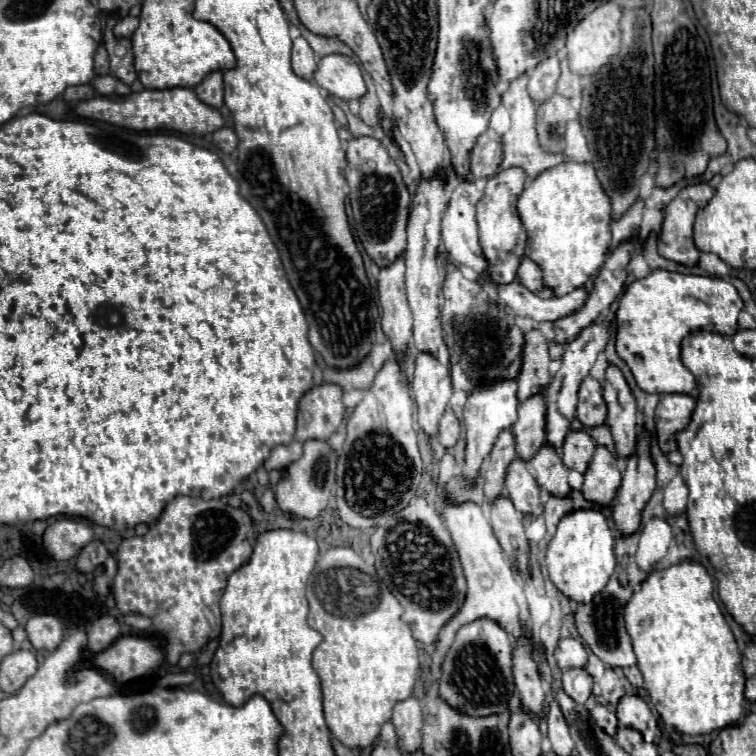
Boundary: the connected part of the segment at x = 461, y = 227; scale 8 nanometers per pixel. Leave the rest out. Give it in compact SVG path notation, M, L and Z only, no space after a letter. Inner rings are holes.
M459 182L457 188L451 194L445 218L441 222L441 236L443 236L443 246L449 254L449 260L455 262L457 266L467 266L471 268L475 274L489 274L489 264L487 258L483 256L483 250L479 246L479 238L477 238L477 220L475 220L475 204L481 200L483 192L479 190L477 184L473 182Z

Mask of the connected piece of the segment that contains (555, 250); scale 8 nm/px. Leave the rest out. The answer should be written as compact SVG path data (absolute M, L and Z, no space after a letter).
M571 160L541 172L525 186L517 210L529 236L525 256L539 264L543 282L555 296L585 286L599 272L611 244L611 200L603 192L593 164Z

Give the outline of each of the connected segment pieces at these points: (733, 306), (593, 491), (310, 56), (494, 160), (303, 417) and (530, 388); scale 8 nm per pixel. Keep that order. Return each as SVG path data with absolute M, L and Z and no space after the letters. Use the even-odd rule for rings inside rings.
M653 270L649 276L635 280L627 286L625 294L619 300L617 308L617 336L615 336L615 350L621 360L633 372L637 386L649 394L693 394L695 392L695 376L683 366L681 362L681 340L699 328L707 328L719 334L735 334L737 332L737 316L743 310L743 300L739 298L733 284L711 278L711 276L698 276L693 274L679 274L667 270Z
M597 446L589 470L585 472L583 496L597 506L609 506L621 486L621 472L615 456L605 448Z
M303 37L291 38L291 68L297 76L311 80L313 72L317 68L317 56L311 52L311 46Z
M487 128L479 136L477 146L473 148L473 154L471 154L471 174L473 174L473 178L477 180L477 178L495 176L501 160L503 160L501 136L493 128Z
M335 384L311 388L299 402L297 442L327 440L343 420L343 390Z
M533 328L525 334L525 348L523 348L523 366L521 366L521 376L517 380L519 384L519 402L541 394L549 380L549 354L547 354L547 338L543 336L541 330Z

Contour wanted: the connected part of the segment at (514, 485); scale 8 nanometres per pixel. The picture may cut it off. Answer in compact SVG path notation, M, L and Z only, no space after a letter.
M515 458L509 466L507 478L505 478L505 490L509 500L515 504L515 508L525 516L539 516L543 512L543 504L539 500L539 484L531 476L527 462Z

